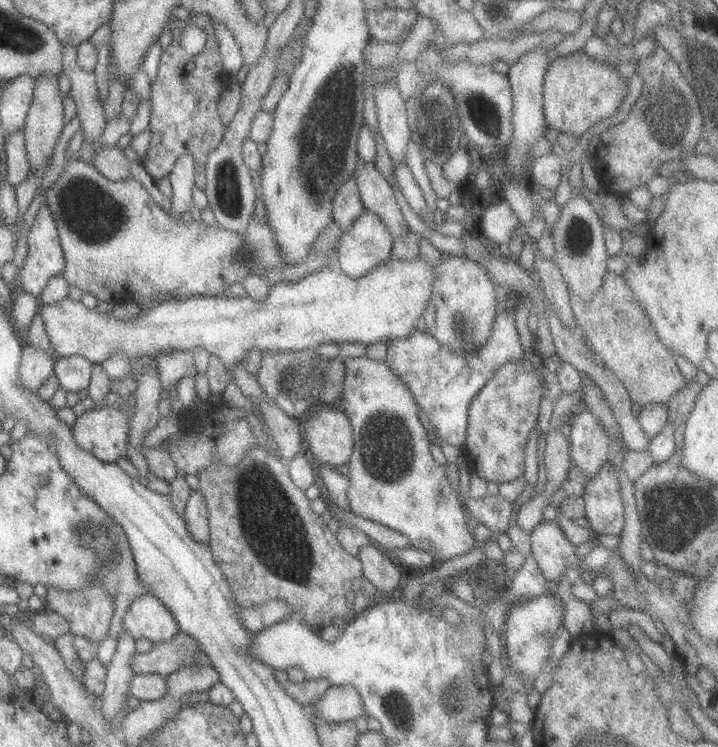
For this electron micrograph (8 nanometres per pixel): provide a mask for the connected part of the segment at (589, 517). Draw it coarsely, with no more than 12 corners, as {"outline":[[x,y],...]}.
{"outline":[[606,463],[583,487],[585,520],[595,536],[619,537],[624,510]]}

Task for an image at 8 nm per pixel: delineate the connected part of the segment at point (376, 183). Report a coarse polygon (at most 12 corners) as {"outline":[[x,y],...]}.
{"outline":[[358,158],[353,174],[363,209],[394,240],[408,227],[391,187],[373,163]]}

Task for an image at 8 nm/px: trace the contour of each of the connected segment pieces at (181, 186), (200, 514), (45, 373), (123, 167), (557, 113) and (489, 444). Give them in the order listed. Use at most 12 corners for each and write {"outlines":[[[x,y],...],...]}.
{"outlines":[[[191,155],[177,158],[166,176],[172,218],[192,208],[196,170]],[[190,490],[184,513],[189,537],[208,547],[206,506]],[[23,343],[18,383],[35,393],[52,375],[54,358]],[[118,146],[100,147],[89,164],[109,181],[131,178]],[[578,51],[542,82],[547,128],[578,138],[614,118],[627,83]],[[540,369],[493,371],[467,408],[471,474],[522,477]]]}

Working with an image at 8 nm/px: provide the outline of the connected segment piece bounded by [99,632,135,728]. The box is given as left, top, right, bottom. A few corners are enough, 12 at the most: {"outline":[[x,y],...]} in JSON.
{"outline":[[121,632],[110,661],[99,708],[110,720],[124,710],[134,640]]}

